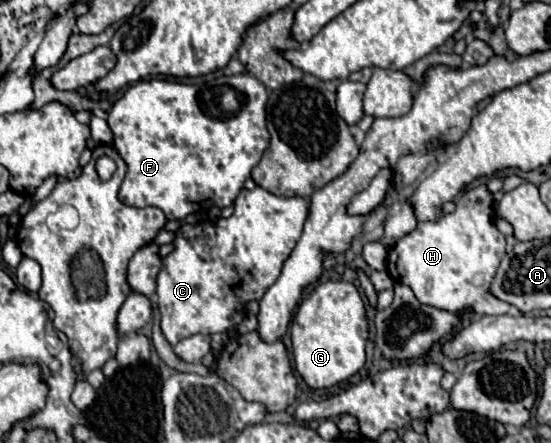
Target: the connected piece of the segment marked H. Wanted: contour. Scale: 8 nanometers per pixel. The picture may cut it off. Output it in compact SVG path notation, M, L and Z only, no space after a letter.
M485 186L465 192L457 200L457 210L445 214L439 222L419 222L417 228L405 234L395 246L389 248L387 270L393 280L407 284L421 304L445 310L445 312L475 312L483 314L507 314L509 304L491 294L491 282L499 268L499 262L505 256L505 238L493 224L493 196Z

